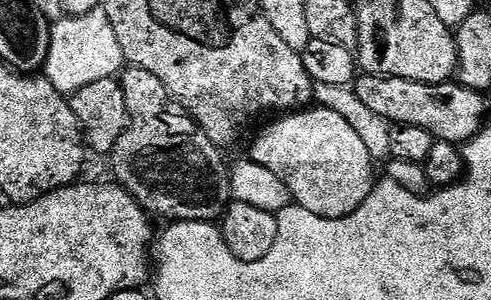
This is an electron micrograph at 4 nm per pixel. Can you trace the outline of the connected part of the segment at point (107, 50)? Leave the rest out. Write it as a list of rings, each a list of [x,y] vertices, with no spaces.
[[[71,18],[57,21],[51,27],[51,46],[44,67],[46,79],[63,94],[80,91],[88,82],[100,82],[100,78],[114,78],[123,71],[124,57],[116,30],[105,18]]]

